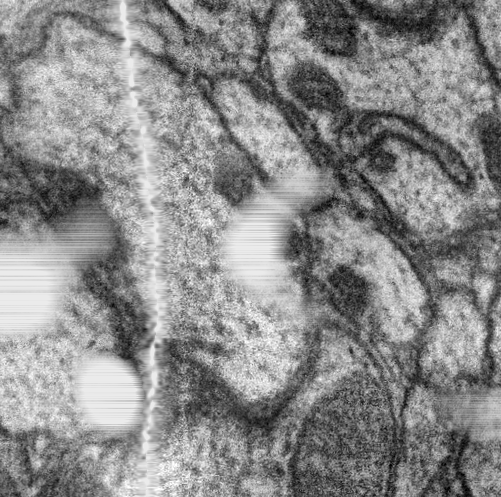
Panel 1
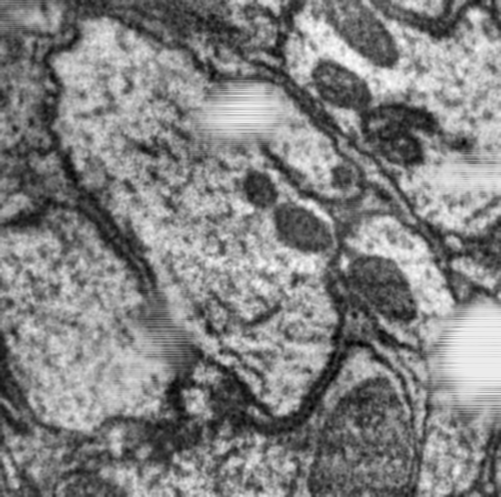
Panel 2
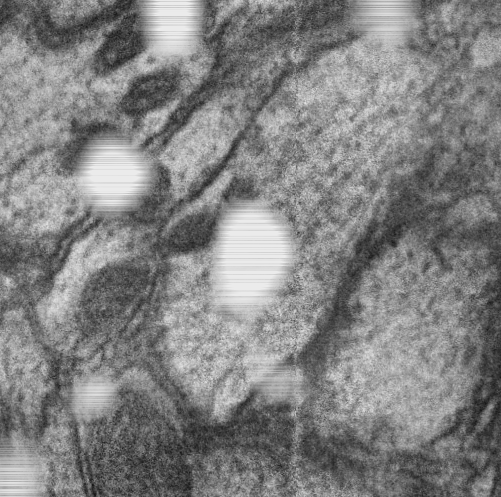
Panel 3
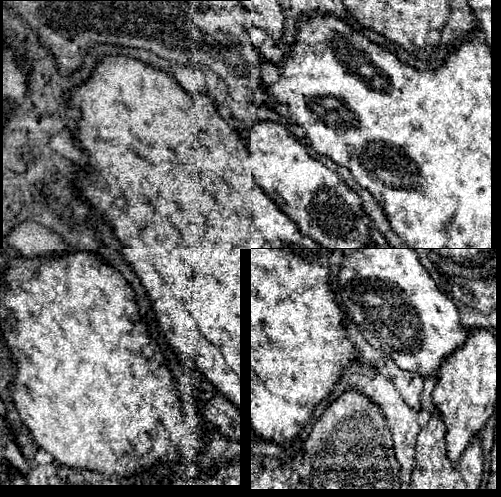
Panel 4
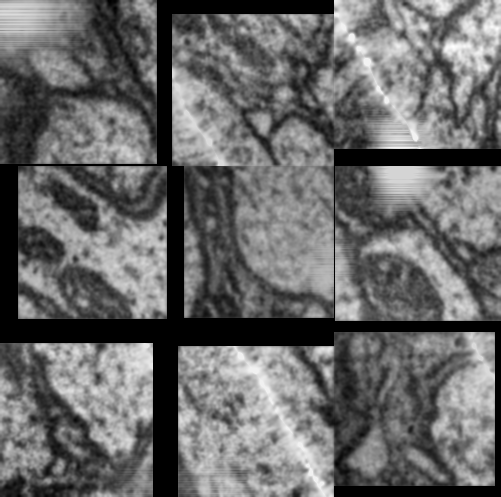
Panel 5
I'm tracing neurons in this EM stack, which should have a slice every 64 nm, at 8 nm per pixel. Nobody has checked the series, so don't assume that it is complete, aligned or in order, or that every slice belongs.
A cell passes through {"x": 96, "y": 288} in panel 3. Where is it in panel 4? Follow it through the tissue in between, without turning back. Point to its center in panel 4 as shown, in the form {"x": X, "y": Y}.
{"x": 400, "y": 311}

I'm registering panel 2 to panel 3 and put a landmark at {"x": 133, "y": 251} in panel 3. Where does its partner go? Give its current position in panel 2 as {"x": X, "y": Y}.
{"x": 367, "y": 251}

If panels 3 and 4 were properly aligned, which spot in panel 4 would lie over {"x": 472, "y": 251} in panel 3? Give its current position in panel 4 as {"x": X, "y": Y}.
{"x": 8, "y": 263}

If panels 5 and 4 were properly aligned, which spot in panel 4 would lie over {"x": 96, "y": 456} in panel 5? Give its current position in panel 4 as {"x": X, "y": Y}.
{"x": 264, "y": 449}

